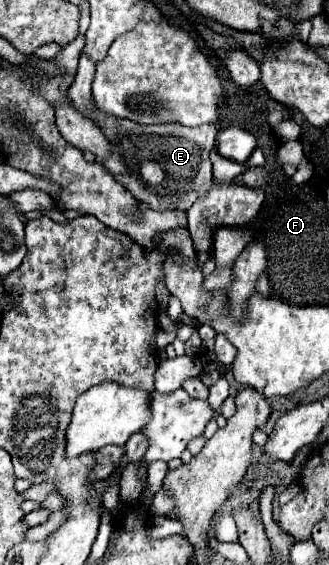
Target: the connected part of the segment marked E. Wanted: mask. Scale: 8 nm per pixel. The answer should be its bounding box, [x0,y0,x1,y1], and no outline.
[93,109,217,211]

